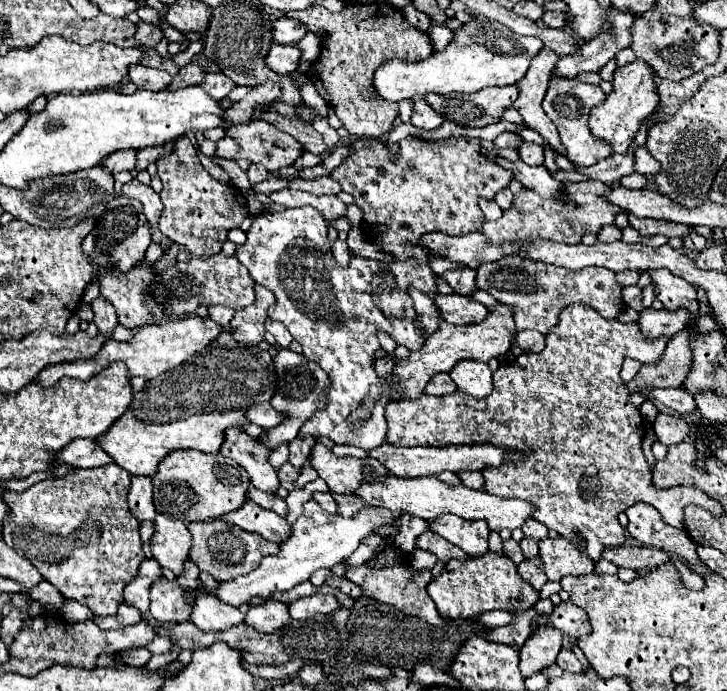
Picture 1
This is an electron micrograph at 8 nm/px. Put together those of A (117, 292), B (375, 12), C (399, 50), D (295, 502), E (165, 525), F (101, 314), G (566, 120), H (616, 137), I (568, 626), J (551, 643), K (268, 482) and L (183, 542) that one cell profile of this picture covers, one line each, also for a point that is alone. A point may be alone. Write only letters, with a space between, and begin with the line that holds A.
A
B C
D
E L
F
G
H
I
J
K

